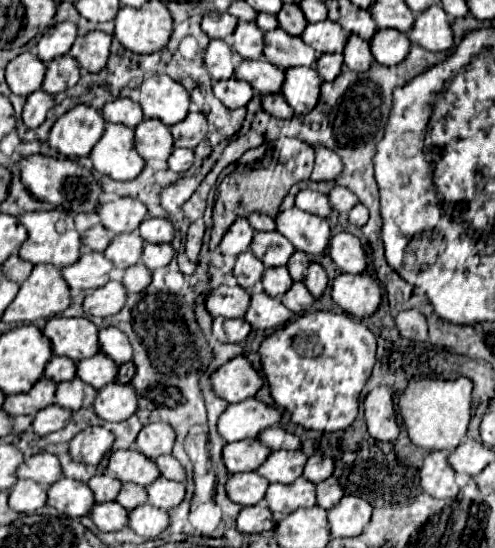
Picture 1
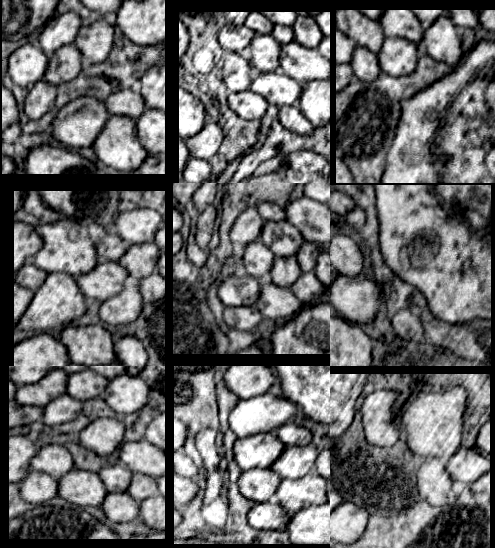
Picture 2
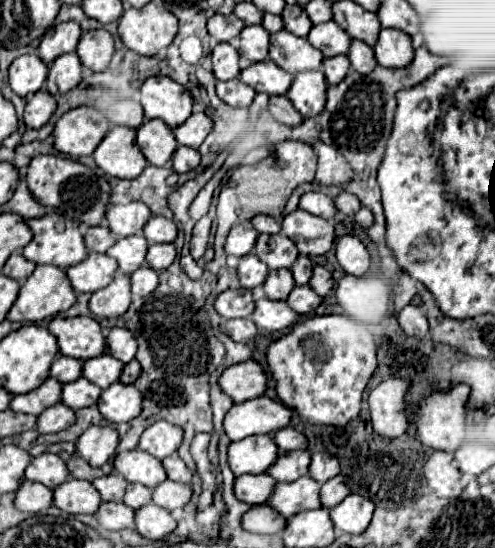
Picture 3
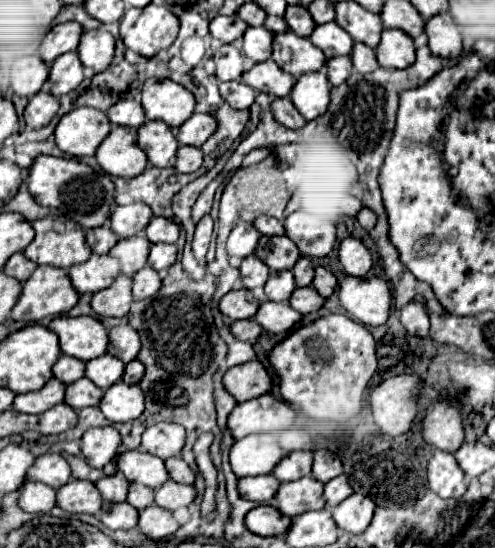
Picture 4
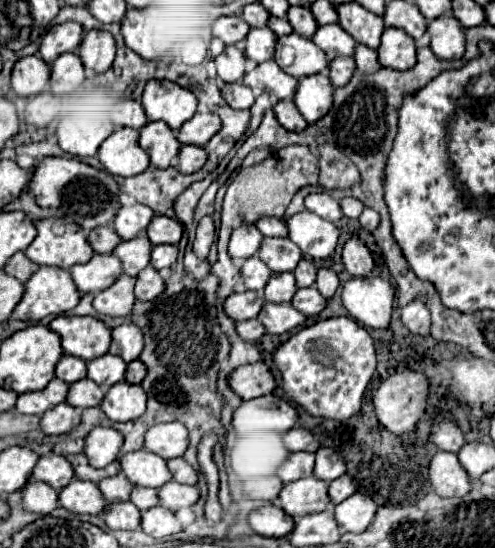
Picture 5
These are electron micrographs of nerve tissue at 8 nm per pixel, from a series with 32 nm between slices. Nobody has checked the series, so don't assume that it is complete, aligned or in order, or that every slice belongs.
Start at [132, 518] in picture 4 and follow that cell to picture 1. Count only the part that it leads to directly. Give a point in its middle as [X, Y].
[110, 517]

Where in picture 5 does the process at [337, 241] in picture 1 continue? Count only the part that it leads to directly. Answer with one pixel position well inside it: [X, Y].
[357, 257]

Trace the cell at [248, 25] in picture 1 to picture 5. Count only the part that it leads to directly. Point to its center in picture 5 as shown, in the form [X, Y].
[261, 42]

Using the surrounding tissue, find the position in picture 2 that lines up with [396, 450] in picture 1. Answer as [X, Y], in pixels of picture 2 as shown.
[391, 458]

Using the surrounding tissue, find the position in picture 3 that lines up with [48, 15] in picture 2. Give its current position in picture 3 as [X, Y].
[47, 24]

